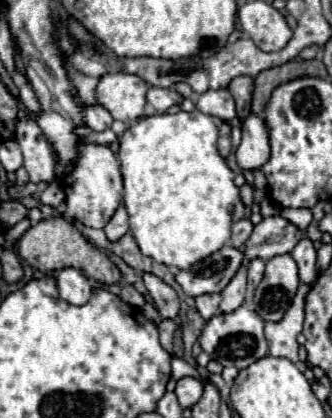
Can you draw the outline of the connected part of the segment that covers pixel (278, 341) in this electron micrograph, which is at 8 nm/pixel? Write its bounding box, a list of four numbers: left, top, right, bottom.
[265,284,309,364]

